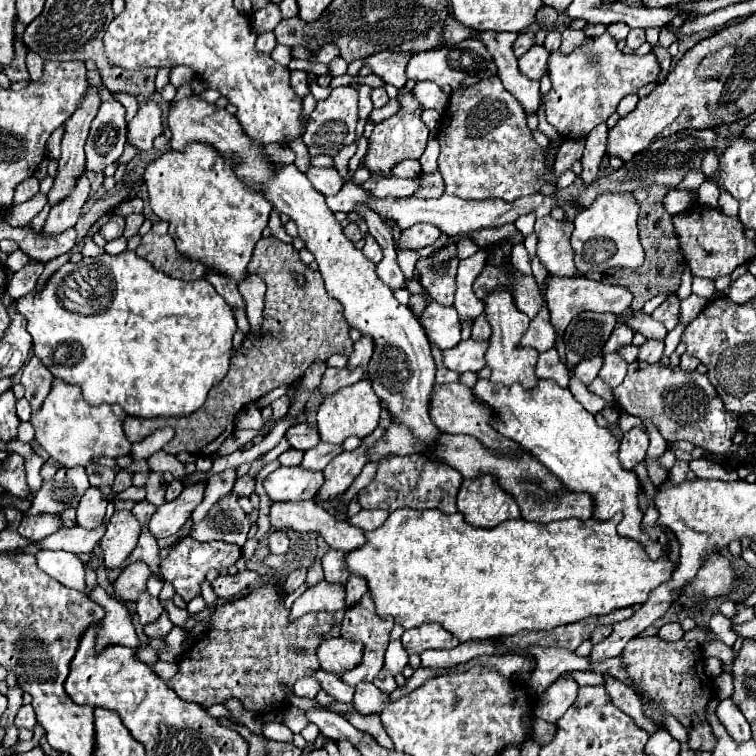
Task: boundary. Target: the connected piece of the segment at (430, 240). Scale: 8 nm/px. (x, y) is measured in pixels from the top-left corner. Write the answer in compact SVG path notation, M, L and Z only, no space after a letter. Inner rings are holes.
M416 224L416 226L410 226L408 230L402 230L398 246L402 250L418 250L424 246L432 246L440 236L442 236L442 230L436 230L436 226Z

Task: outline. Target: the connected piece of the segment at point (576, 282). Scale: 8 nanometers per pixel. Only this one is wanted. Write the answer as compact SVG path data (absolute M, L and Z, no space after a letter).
M548 274L544 296L546 296L546 306L550 310L550 322L552 322L558 338L564 336L564 330L570 324L570 320L576 314L584 312L584 310L620 314L632 302L632 294L628 290L624 290L622 286L612 286L612 284L596 282L596 280L590 280L590 278L584 278L584 276L578 276L578 278L556 278L554 274Z

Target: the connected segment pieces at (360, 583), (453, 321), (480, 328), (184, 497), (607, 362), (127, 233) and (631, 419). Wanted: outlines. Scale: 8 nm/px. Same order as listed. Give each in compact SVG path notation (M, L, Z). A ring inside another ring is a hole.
M350 576L350 578L348 578L348 584L346 584L346 608L354 606L366 592L368 592L368 588L366 588L364 578L354 578L354 576Z
M432 302L424 310L424 318L420 318L420 324L426 328L428 342L438 346L440 350L454 348L460 342L462 324L454 308L446 308Z
M482 314L482 316L478 316L478 318L474 320L472 336L470 336L470 338L476 338L476 340L488 340L488 336L490 336L490 326L488 326L484 314Z
M206 482L188 484L176 500L166 502L156 510L156 514L150 518L150 532L158 540L176 534L184 526L184 522L192 516L194 508L204 500L204 492Z
M606 354L604 356L604 366L600 370L600 378L610 386L610 388L616 388L620 386L620 382L624 380L626 376L626 368L628 364L624 362L624 358L620 354Z
M130 214L126 216L126 228L124 228L124 238L130 238L134 234L138 234L138 228L144 222L144 214Z
M620 414L620 420L618 420L618 424L620 424L620 428L622 428L622 432L628 432L630 430L630 426L634 428L634 426L640 426L640 428L644 428L644 424L642 424L642 420L640 418L636 418L636 416L630 416L630 414Z

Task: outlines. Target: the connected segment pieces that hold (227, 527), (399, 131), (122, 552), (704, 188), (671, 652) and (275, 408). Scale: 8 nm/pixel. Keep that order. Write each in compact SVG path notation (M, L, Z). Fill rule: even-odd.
M230 492L220 502L216 502L206 514L206 520L202 520L198 526L192 526L190 536L200 542L224 540L230 544L244 546L250 522L236 500L238 496Z
M402 88L400 96L398 96L402 108L398 114L394 114L392 118L380 122L374 126L374 132L370 136L370 148L366 154L366 166L370 168L370 172L384 172L388 176L388 172L404 158L420 158L420 154L426 148L426 140L428 140L428 126L420 120L420 112L422 106L412 98L408 88Z
M126 510L114 512L108 530L100 540L100 548L108 570L120 568L128 560L128 556L138 544L138 536L140 536L140 524L134 518L134 514Z
M706 180L706 182L698 188L698 202L700 202L700 204L706 204L706 206L716 208L718 196L720 196L720 188L718 188L714 182L710 182L710 180Z
M636 636L622 650L620 660L628 672L632 688L638 692L648 720L662 728L664 718L676 718L688 730L688 746L694 752L712 752L716 736L708 722L708 702L714 698L714 682L704 674L704 652L696 640L666 642L660 636Z
M284 395L283 397L280 397L279 399L275 400L272 404L272 416L273 418L281 418L287 414L289 410L289 402L287 400L287 397Z

